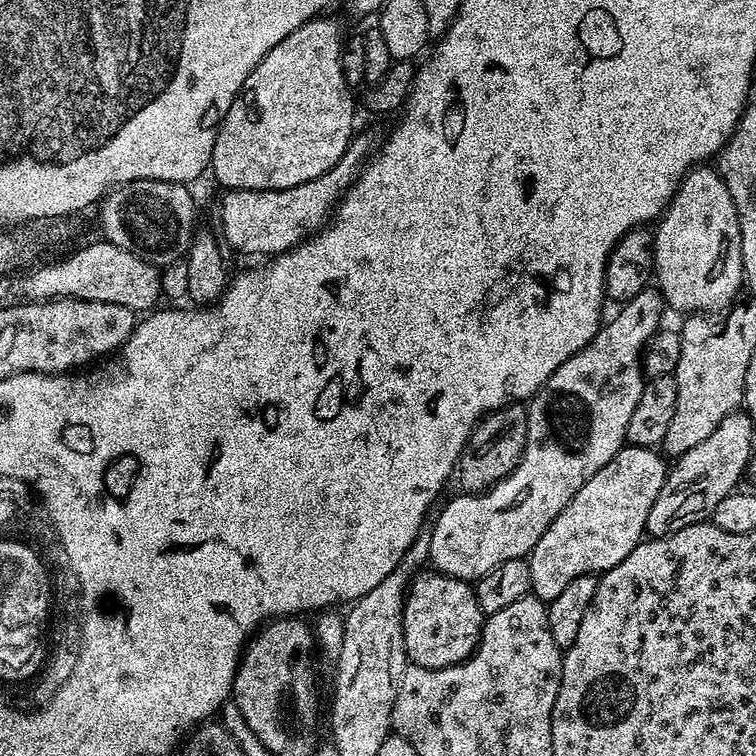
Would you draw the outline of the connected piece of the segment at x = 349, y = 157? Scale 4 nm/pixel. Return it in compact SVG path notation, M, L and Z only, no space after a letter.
M368 132L353 135L352 141L348 144L348 149L342 154L342 158L326 174L306 182L302 186L294 186L286 190L242 190L234 188L223 193L224 201L220 204L220 228L222 240L236 252L245 252L248 256L260 256L256 258L271 258L277 252L288 252L294 245L313 236L324 227L326 221L333 215L334 209L343 196L344 191L356 181L360 175L361 168L366 161L373 155L374 143L372 136Z

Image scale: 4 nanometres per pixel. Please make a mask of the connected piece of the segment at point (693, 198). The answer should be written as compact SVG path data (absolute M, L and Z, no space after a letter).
M697 166L684 175L679 190L668 203L664 215L659 217L652 237L655 287L671 311L673 308L676 312L684 312L683 314L716 314L727 310L739 297L736 295L739 294L740 288L742 292L744 284L740 215L736 212L734 198L730 198L728 184L715 167L708 167L712 166Z

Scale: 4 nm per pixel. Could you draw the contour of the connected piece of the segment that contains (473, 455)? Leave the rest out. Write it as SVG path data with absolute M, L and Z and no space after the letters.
M523 403L505 404L483 416L476 423L466 446L460 455L458 480L465 493L479 494L488 491L502 478L506 478L519 466L528 437L528 409Z

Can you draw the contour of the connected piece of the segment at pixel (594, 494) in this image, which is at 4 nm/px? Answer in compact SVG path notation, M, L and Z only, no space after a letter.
M625 446L618 454L614 454L614 458L610 458L610 462L606 462L606 466L602 466L594 478L585 482L582 490L574 494L574 498L570 498L562 514L558 514L558 518L546 526L546 534L542 534L542 538L538 538L532 548L527 557L532 583L531 595L545 602L550 601L558 598L558 594L562 594L562 590L566 590L574 578L596 576L618 566L618 562L622 562L622 558L626 558L626 554L630 554L630 550L637 548L645 539L650 506L654 506L654 498L658 498L658 490L662 490L668 469L665 457L656 448Z

